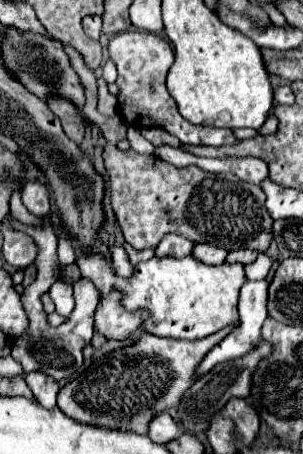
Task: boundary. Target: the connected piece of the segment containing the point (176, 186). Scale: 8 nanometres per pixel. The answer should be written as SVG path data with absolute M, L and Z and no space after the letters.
M63 44L63 50L67 52L71 66L85 90L83 114L100 128L107 140L107 146L103 148L103 160L109 176L111 206L125 240L135 250L155 248L167 232L183 234L195 244L215 244L227 252L237 248L253 248L257 252L265 252L269 248L273 238L273 218L265 208L265 196L259 186L247 184L231 174L211 174L195 166L175 168L157 156L143 156L135 150L117 150L117 142L126 137L128 124L118 114L106 117L97 112L95 72L87 68L83 56L75 48Z

